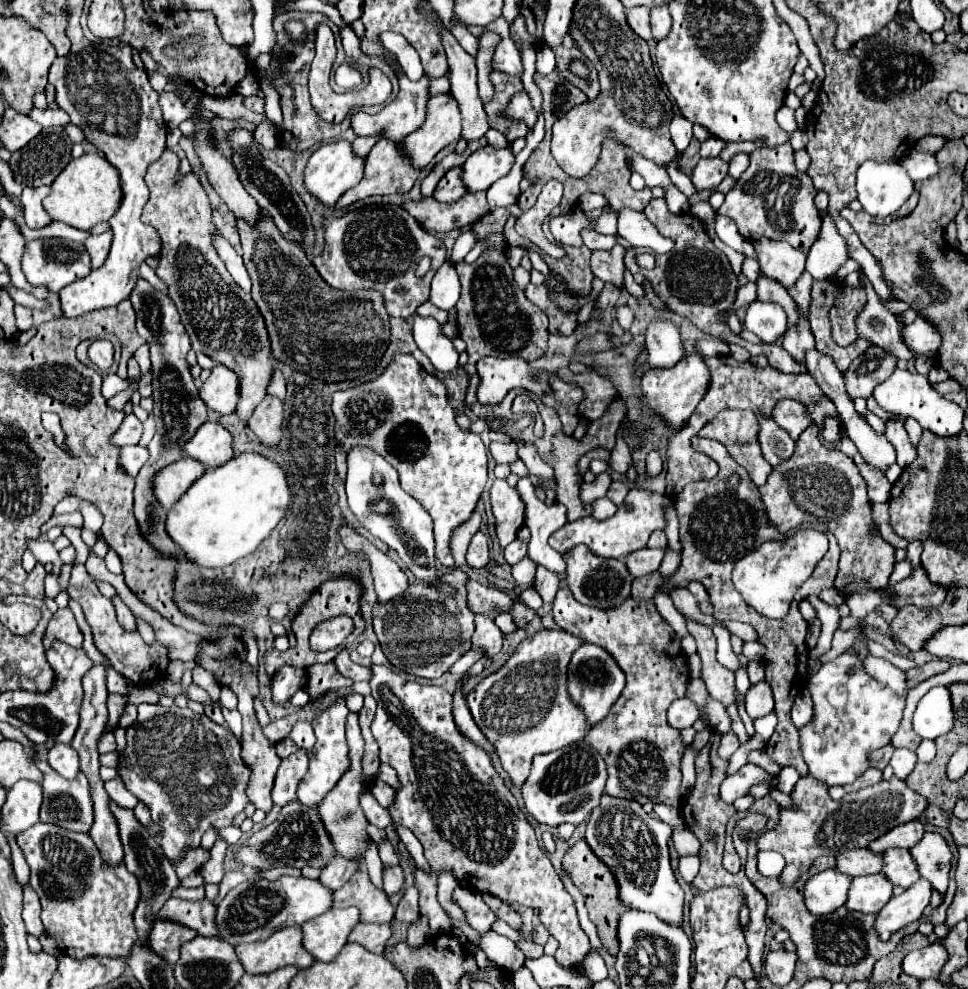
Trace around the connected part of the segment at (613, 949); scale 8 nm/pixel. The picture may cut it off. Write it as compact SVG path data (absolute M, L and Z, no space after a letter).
M584 839L568 849L568 853L562 859L562 865L568 869L570 879L584 895L590 921L598 929L598 937L606 945L608 953L616 955L618 953L618 917L624 911L630 911L630 907L626 907L626 905L622 905L622 901L618 901L618 881L614 881L614 873L610 873L610 867L604 865L604 861L598 861L598 857L594 857L594 851L590 851L590 847L586 845Z

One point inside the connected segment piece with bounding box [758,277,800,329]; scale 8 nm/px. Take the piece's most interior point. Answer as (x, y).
(769, 290)

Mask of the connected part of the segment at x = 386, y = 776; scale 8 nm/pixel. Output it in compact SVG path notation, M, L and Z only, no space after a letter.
M382 763L380 765L380 775L378 775L384 783L388 783L392 789L396 789L396 785L398 785L398 781L396 781L396 771L390 767L390 765L386 765L386 763Z

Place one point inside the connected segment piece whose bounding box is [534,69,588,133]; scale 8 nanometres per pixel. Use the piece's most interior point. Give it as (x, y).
(559, 95)

